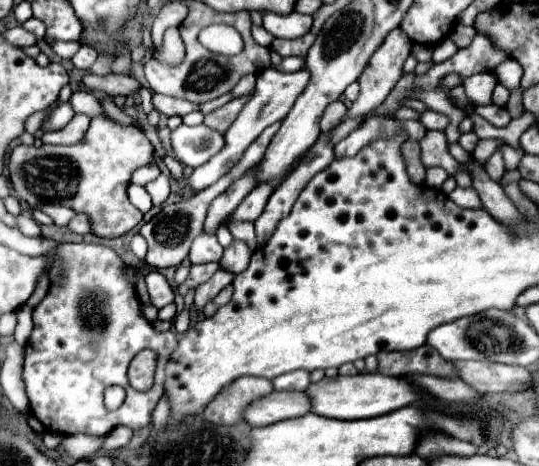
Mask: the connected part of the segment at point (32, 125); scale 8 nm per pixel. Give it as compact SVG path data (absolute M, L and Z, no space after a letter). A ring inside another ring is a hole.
M53 104L49 110L45 110L45 112L37 112L37 114L31 114L29 118L27 118L27 122L25 122L25 130L27 132L37 132L39 130L39 126L41 126L41 122L43 122L43 118L55 108L57 104Z

